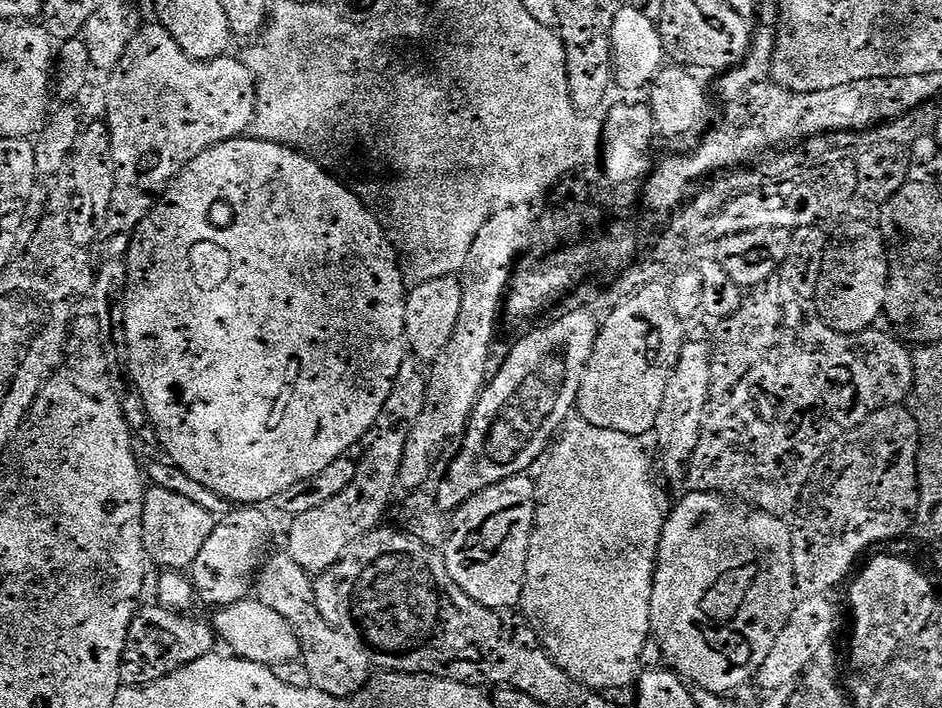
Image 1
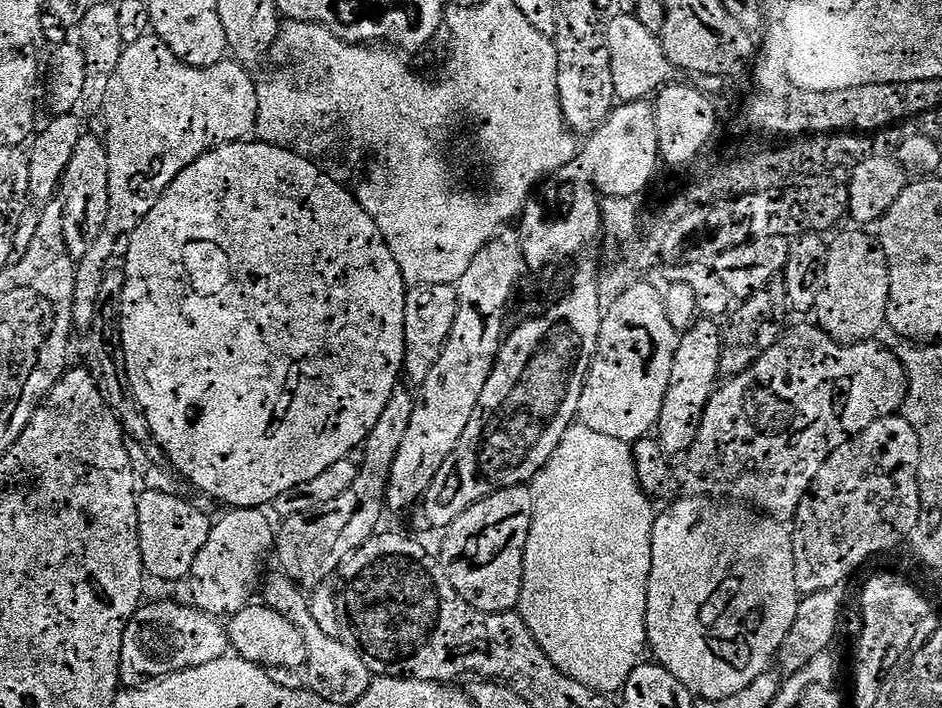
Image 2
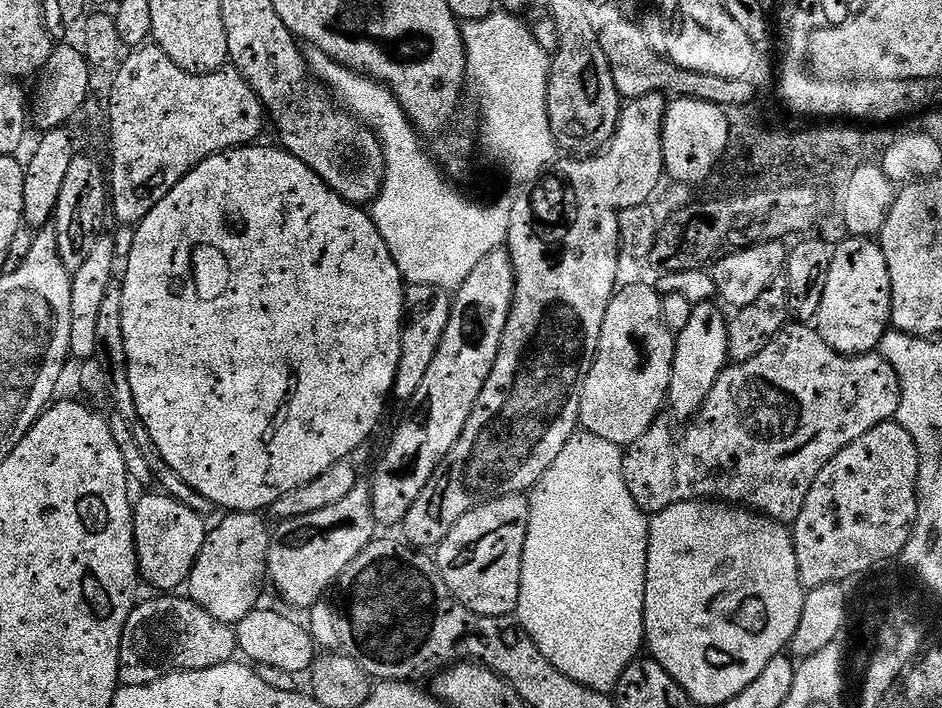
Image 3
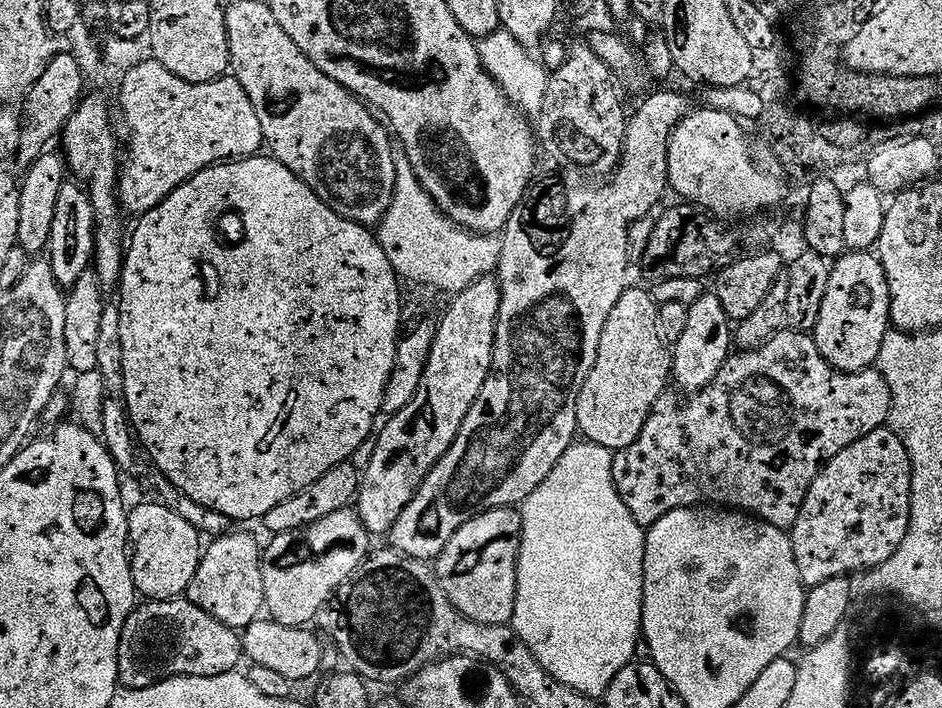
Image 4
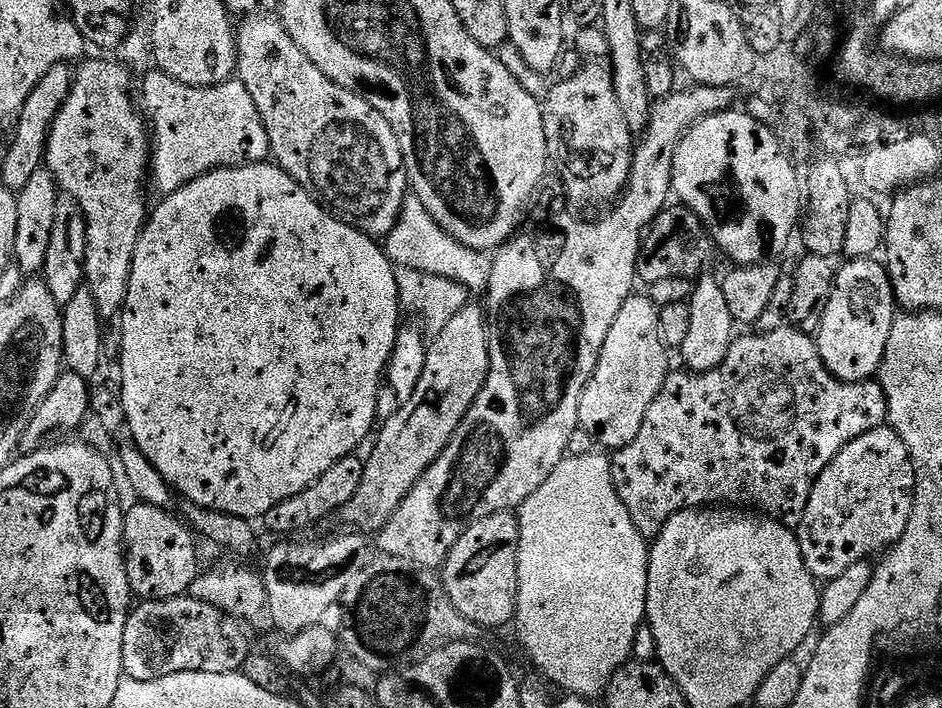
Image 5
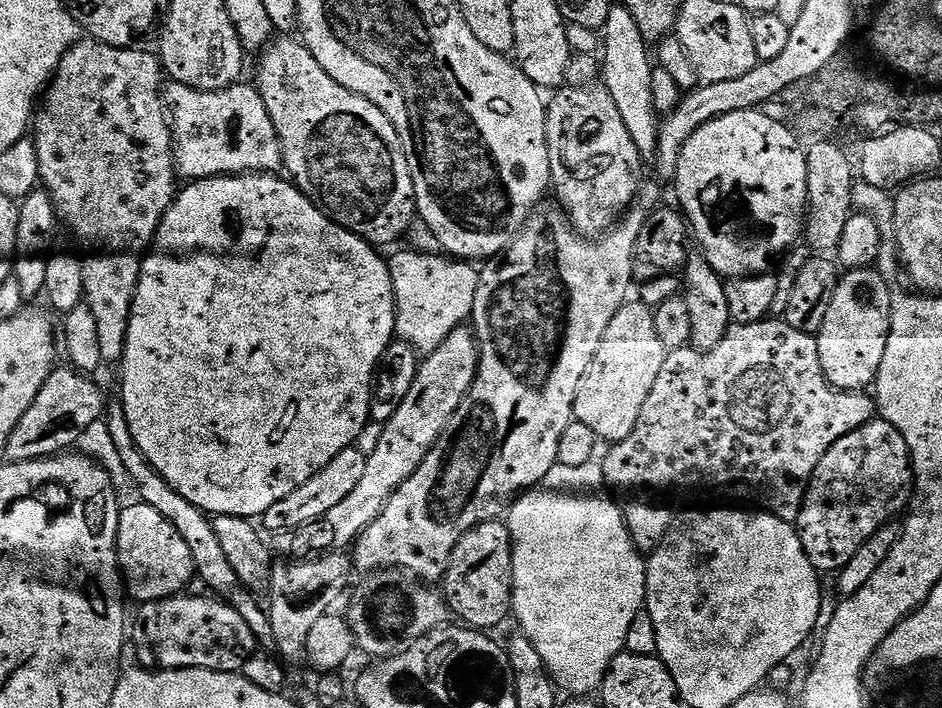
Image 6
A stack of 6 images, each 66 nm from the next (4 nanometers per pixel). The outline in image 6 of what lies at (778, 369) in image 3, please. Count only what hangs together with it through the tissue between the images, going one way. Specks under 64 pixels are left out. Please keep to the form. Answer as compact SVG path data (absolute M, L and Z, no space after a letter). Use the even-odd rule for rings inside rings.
M780 318L759 320L753 324L732 324L722 342L714 346L714 350L700 352L697 348L689 346L671 349L665 355L662 371L658 373L658 379L654 382L654 390L650 390L650 398L646 398L642 414L638 414L638 426L634 426L630 438L621 440L607 449L608 457L602 460L604 483L609 489L612 487L616 491L614 496L622 505L628 532L637 548L644 554L651 554L660 545L674 517L687 505L684 504L687 500L692 500L695 496L708 496L711 492L717 492L720 496L733 496L736 499L733 501L736 502L753 500L756 503L753 505L759 506L763 511L773 512L778 518L794 522L800 517L804 496L808 493L808 483L812 480L814 470L818 462L822 462L830 446L834 446L834 442L838 442L846 434L868 424L873 418L874 400L867 391L846 392L828 383L822 370L822 362L818 358L818 346L813 333L794 330L794 326L784 323Z

